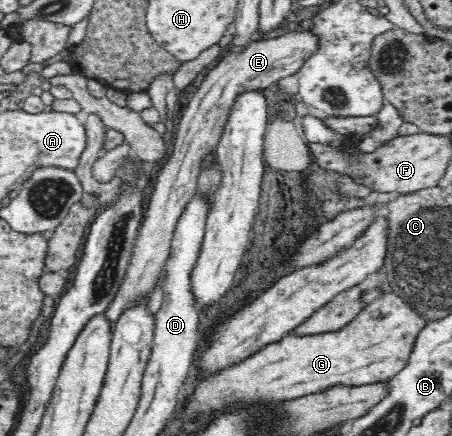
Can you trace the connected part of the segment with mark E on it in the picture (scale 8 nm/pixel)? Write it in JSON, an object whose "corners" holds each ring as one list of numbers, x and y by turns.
{"corners":[[308,28,292,30,276,37,248,42,243,48,234,50,220,59,208,72,194,95,190,97,188,106,182,109,180,123,174,130,172,155,168,157,162,169,157,169,155,172,154,191,136,237,130,265,118,295,106,309,108,318,112,320,112,327,126,308,156,288,169,255,177,219,197,189,203,157,217,148,237,93,248,88,264,90,273,85,277,79,295,74,318,49,320,49,320,36,314,30]]}

